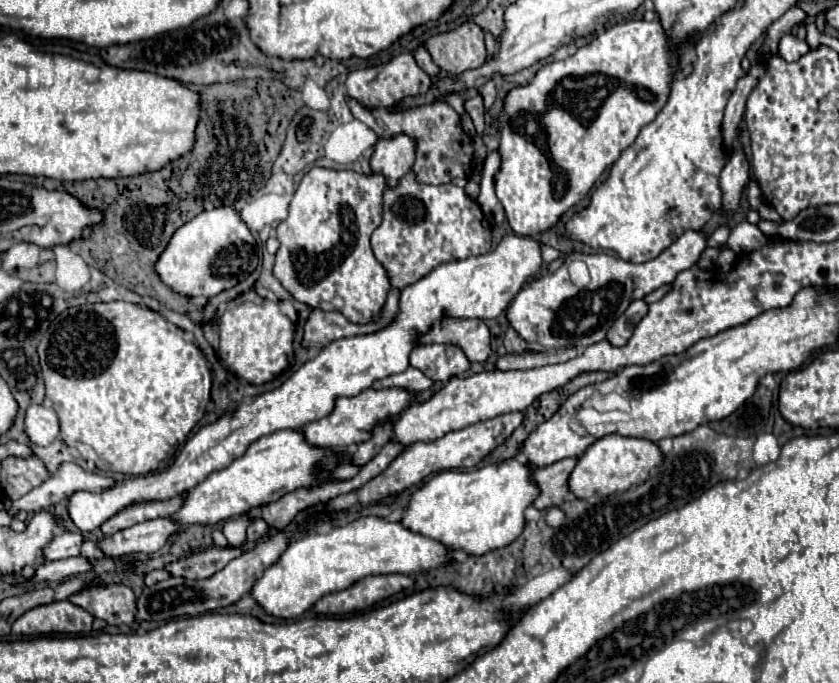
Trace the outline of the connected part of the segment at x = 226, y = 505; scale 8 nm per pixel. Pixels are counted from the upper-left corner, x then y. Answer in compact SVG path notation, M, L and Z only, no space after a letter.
M296 430L274 432L266 438L260 438L258 442L252 442L246 454L234 458L230 466L216 470L214 474L208 474L194 490L190 490L184 496L182 506L174 514L170 514L170 520L182 526L214 526L228 518L246 514L256 506L276 502L288 492L294 492L298 488L310 488L312 484L316 484L320 478L316 462L324 462L326 472L322 476L326 476L334 466L334 454L330 450L308 446L304 442L304 436Z

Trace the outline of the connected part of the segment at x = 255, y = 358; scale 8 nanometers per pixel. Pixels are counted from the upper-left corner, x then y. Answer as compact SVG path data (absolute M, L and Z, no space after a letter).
M254 294L252 300L244 304L230 306L220 316L220 350L218 356L228 370L236 376L248 380L250 384L272 382L282 374L294 360L294 330L296 326L278 308L278 302L262 300Z

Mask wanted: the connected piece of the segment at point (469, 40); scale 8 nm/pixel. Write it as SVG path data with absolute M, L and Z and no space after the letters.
M462 24L460 28L438 34L426 42L434 64L448 74L462 74L486 62L484 32L476 24Z

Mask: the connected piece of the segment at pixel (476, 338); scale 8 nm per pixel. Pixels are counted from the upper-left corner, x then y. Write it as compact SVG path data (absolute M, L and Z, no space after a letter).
M446 318L428 334L418 338L418 344L446 342L458 344L472 362L484 362L490 356L490 332L482 320L452 320Z

